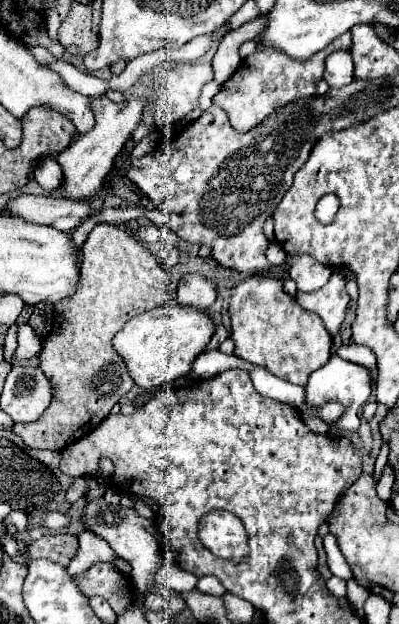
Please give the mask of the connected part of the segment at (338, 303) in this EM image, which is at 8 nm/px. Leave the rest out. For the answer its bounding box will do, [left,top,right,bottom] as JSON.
[296,273,350,337]

